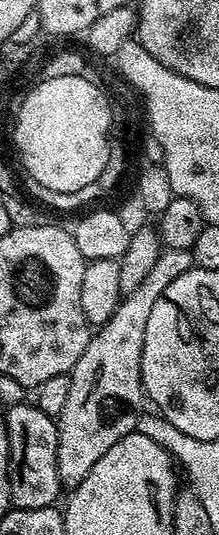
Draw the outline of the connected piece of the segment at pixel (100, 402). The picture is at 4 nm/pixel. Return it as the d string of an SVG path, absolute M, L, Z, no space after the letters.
M165 250L161 257L151 266L147 278L143 278L140 286L135 286L131 294L122 296L115 314L107 318L107 322L100 325L90 335L87 342L87 350L79 354L79 362L75 362L73 371L68 373L71 378L71 390L67 390L67 402L63 405L63 410L56 416L57 437L59 438L59 454L57 455L57 465L59 466L59 482L62 489L72 490L87 478L91 466L119 442L127 434L137 431L137 418L142 415L141 400L146 399L145 389L141 387L141 355L143 354L143 334L147 334L147 317L150 316L155 302L159 302L159 294L179 278L189 268L194 267L192 251Z

